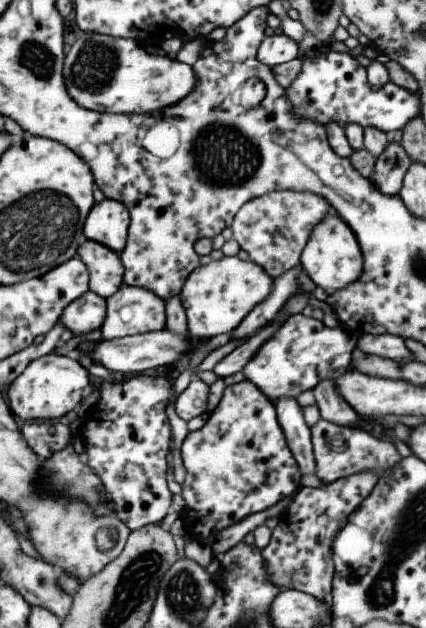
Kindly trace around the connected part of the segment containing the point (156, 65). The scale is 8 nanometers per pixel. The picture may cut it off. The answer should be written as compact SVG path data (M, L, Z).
M84 33L65 54L63 77L68 94L85 109L98 113L148 114L165 109L185 99L196 86L195 66L164 54L151 54L133 38L114 38L100 33Z

